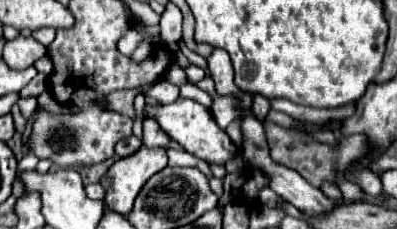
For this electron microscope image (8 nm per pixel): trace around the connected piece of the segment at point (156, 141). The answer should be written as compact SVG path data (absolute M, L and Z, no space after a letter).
M145 117L145 121L143 121L143 143L147 147L167 147L167 143L169 143L169 139L161 131L161 127L149 117Z

